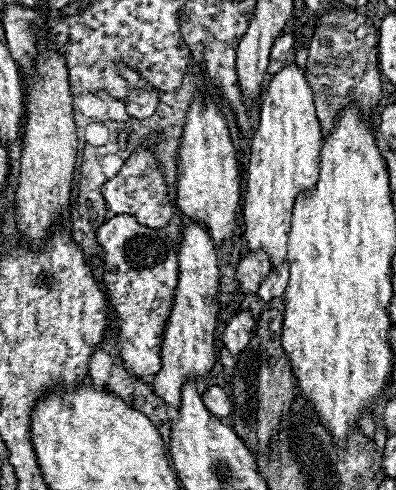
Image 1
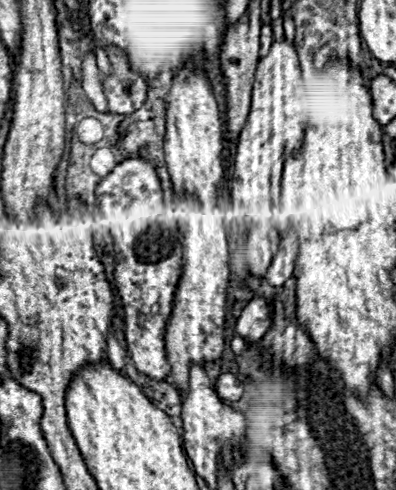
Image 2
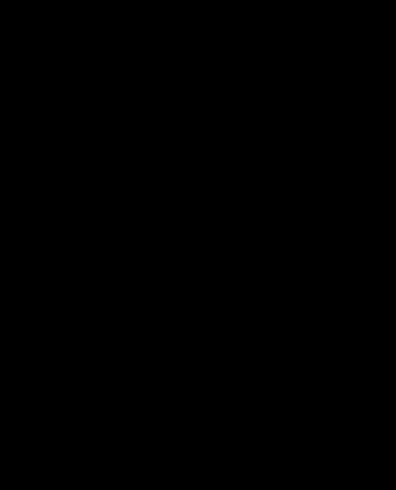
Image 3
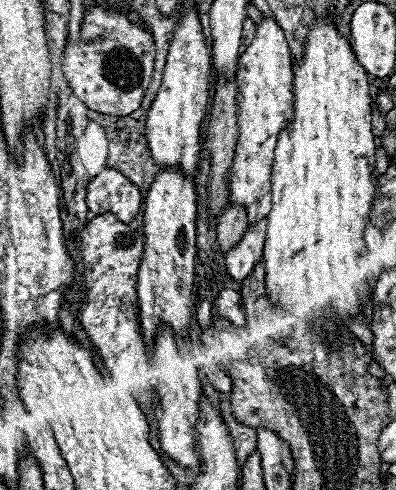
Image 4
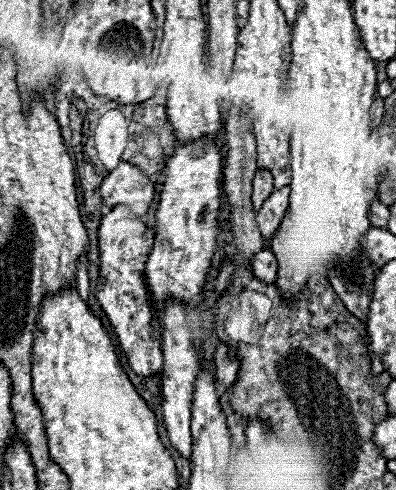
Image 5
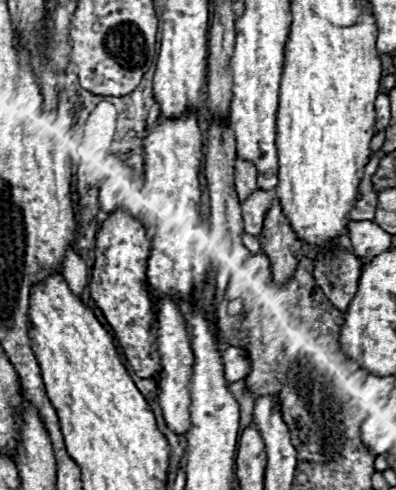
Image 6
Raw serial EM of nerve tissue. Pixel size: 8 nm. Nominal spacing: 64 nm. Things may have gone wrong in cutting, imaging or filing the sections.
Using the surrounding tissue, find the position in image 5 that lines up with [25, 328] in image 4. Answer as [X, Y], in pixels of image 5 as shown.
[52, 305]

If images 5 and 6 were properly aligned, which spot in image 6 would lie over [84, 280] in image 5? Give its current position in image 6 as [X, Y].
[78, 286]

